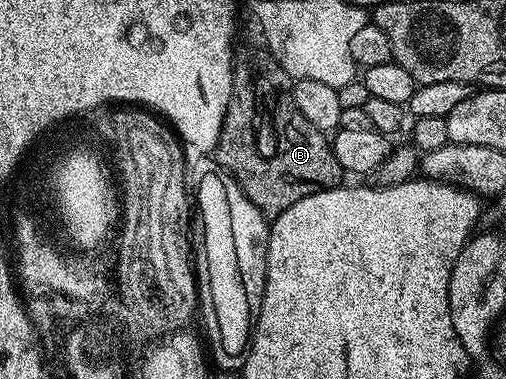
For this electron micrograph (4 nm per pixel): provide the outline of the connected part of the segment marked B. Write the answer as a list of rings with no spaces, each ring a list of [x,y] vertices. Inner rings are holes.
[[[247,47],[233,59],[233,85],[231,100],[225,113],[219,144],[215,146],[213,159],[216,159],[233,178],[239,182],[239,191],[262,215],[274,217],[285,213],[297,201],[318,191],[328,191],[344,182],[343,166],[331,148],[331,139],[318,131],[305,117],[291,96],[293,80],[287,71],[275,60],[270,51],[259,47]]]

